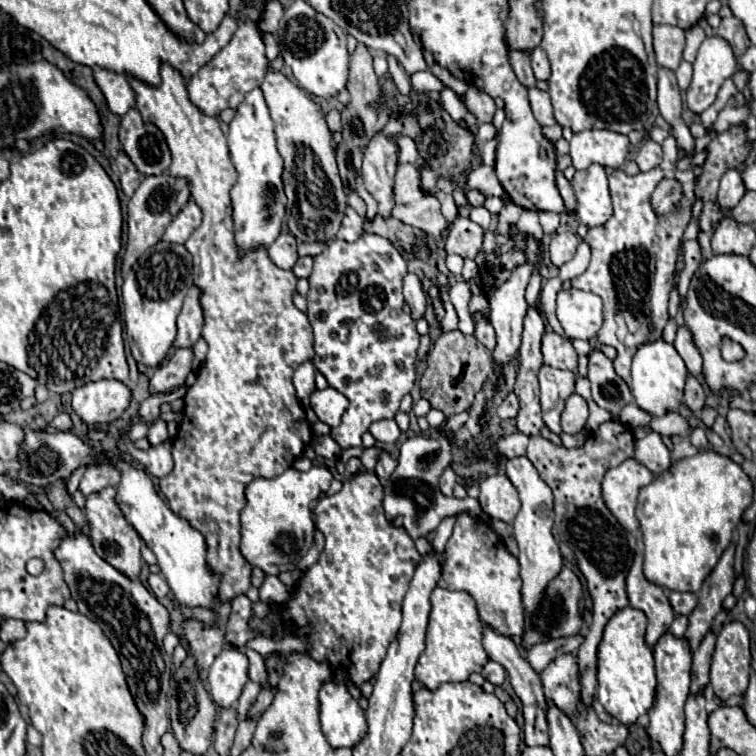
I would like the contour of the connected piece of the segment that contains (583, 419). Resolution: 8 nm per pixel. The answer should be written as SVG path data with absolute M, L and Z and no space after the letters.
M571 394L565 402L565 410L561 414L561 426L563 432L567 434L577 434L585 428L589 418L589 410L587 410L587 402L579 396L579 394Z

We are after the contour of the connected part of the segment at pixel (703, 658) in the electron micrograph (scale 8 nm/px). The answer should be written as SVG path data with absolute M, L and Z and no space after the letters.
M709 630L705 638L701 640L699 648L693 652L691 660L691 692L699 692L709 684L709 666L711 666L711 654L715 648L717 632Z

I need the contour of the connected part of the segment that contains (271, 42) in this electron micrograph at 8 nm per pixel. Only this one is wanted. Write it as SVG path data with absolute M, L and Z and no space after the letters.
M269 32L263 34L263 42L265 42L265 56L267 56L269 62L273 62L273 60L277 58L277 54L279 54L277 42L275 42L275 38L273 38Z

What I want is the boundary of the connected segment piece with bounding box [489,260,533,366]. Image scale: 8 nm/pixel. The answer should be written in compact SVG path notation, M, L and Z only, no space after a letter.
M529 260L513 266L511 276L495 288L495 292L489 296L489 306L491 306L491 326L497 334L497 348L491 352L495 364L503 366L513 360L513 356L519 352L521 344L521 334L523 334L523 318L527 314L527 304L525 304L525 288L529 284L533 272L533 264Z

